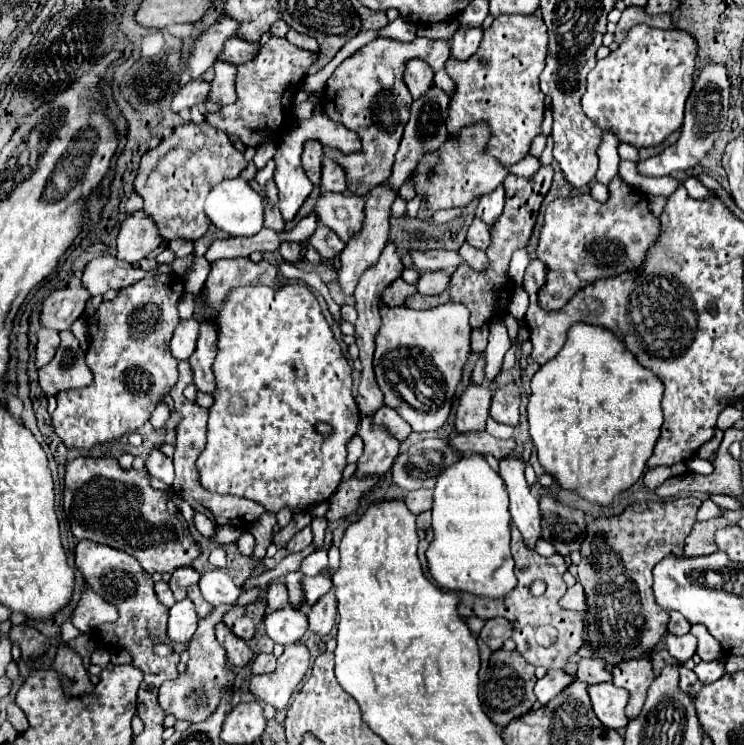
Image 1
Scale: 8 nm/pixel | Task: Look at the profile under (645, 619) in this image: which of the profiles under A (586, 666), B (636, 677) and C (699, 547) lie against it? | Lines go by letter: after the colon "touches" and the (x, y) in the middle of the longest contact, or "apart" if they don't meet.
A: touches (603, 663)
B: touches (630, 659)
C: touches (686, 537)

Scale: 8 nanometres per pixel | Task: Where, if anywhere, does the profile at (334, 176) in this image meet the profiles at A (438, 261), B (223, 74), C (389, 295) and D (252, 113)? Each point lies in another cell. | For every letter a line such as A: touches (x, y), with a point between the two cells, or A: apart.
A: apart
B: apart
C: apart
D: apart

